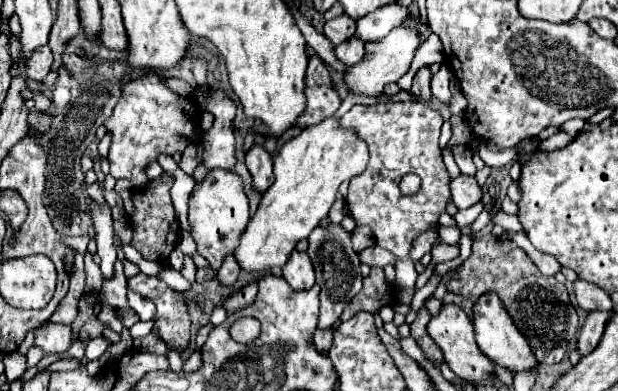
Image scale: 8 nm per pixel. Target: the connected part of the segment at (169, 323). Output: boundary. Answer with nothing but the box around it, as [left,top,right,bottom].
[129,274,189,350]

